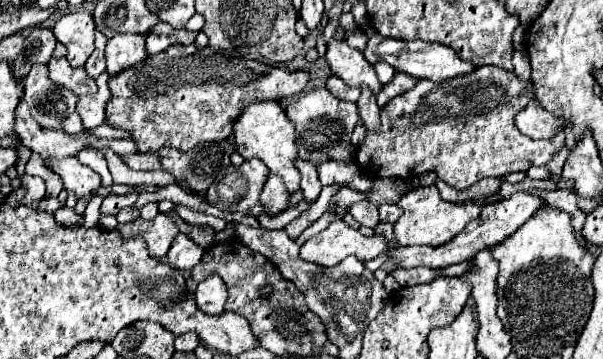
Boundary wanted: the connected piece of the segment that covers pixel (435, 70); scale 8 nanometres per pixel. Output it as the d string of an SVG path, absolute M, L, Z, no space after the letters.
M374 33L368 39L368 45L364 49L364 57L370 63L388 63L394 67L396 73L406 73L414 79L432 79L432 81L442 81L448 77L456 77L456 75L466 75L474 69L474 65L458 59L458 55L454 51L450 51L450 47L442 47L438 43L422 43L422 41L400 41L394 37L384 37L380 33Z

